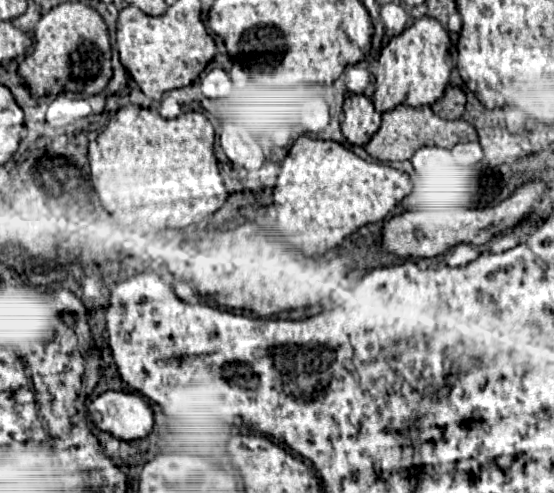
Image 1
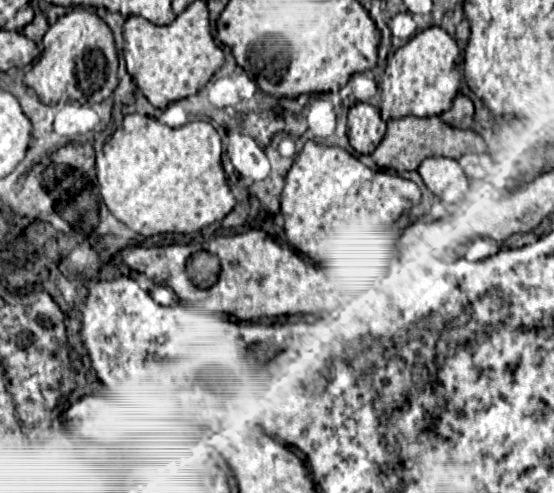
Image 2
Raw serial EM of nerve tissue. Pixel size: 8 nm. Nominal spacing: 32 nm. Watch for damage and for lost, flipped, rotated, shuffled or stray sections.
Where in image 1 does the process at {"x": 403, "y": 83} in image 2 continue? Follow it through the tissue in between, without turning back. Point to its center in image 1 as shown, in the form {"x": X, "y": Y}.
{"x": 415, "y": 67}

